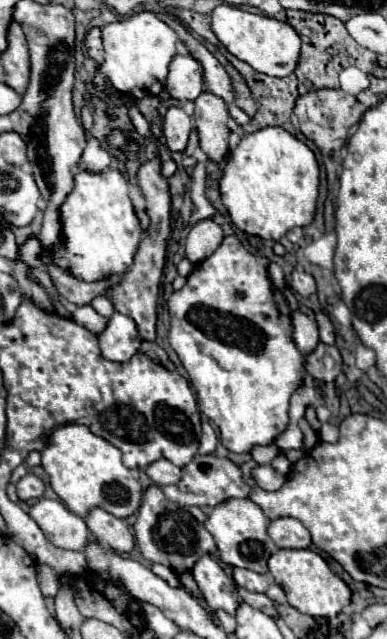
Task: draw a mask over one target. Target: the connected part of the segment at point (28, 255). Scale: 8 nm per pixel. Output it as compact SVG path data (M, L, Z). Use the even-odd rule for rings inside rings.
M30 238L30 240L22 246L20 254L22 254L22 260L24 260L28 266L32 266L32 268L40 268L40 266L42 266L42 264L38 264L38 238Z

